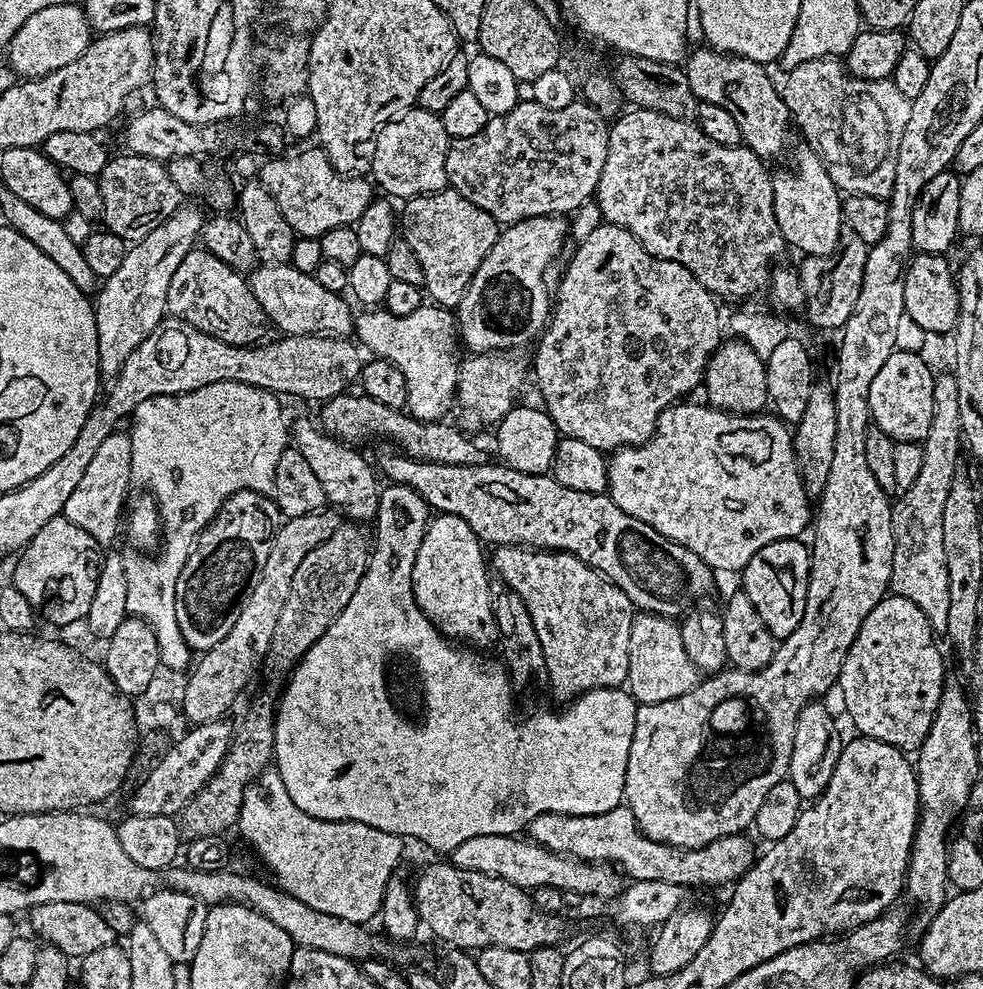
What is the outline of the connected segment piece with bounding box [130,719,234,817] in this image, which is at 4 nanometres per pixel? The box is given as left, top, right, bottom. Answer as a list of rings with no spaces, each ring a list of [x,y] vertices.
[[[227,719],[211,720],[205,724],[193,724],[187,730],[181,740],[173,739],[171,744],[156,763],[142,776],[138,788],[135,790],[130,802],[131,811],[135,815],[162,814],[163,816],[175,817],[179,815],[185,806],[210,782],[210,778],[222,766],[226,758],[228,748],[232,745],[234,735],[233,725],[228,725]]]

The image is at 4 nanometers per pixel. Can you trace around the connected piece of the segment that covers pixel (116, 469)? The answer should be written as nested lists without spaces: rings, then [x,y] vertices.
[[[117,430],[110,434],[110,438],[103,440],[102,446],[98,446],[90,466],[86,466],[82,479],[78,481],[78,487],[70,493],[62,515],[74,522],[74,526],[82,526],[82,530],[86,530],[96,544],[112,544],[119,532],[121,535],[126,505],[130,500],[128,487],[133,487],[133,484],[132,438],[127,431]]]

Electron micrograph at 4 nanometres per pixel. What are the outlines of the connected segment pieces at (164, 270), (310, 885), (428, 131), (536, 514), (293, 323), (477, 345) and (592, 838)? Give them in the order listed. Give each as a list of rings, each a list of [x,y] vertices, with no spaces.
[[[188,202],[181,203],[180,208],[162,222],[162,226],[154,226],[146,238],[135,241],[129,247],[126,258],[122,258],[122,266],[118,266],[118,270],[114,270],[114,274],[107,276],[99,285],[94,296],[94,311],[101,377],[116,377],[126,358],[130,358],[130,354],[142,346],[142,341],[150,338],[150,330],[164,320],[168,312],[170,282],[182,258],[197,247],[204,231],[206,212],[201,208]]]
[[[275,770],[261,772],[246,790],[240,807],[238,832],[276,875],[274,880],[280,891],[290,893],[298,902],[306,902],[306,906],[314,910],[322,910],[322,914],[334,914],[334,918],[346,918],[346,922],[355,924],[367,925],[372,922],[368,920],[375,921],[381,915],[387,882],[404,856],[405,841],[386,830],[353,820],[319,820],[306,814],[306,810],[298,810],[286,790],[286,782],[282,782],[280,773]]]
[[[419,106],[407,108],[386,121],[376,133],[376,149],[372,159],[371,179],[381,193],[389,197],[411,198],[429,196],[449,187],[446,174],[446,154],[450,138],[437,113]]]
[[[392,450],[389,456],[381,458],[380,464],[378,460],[378,468],[383,475],[385,472],[389,476],[392,484],[409,484],[411,488],[415,488],[428,503],[429,509],[462,518],[462,522],[466,522],[466,526],[470,526],[470,530],[474,530],[474,534],[485,545],[514,544],[537,550],[568,552],[577,556],[614,586],[618,586],[618,590],[622,590],[622,594],[630,598],[633,609],[640,612],[680,618],[693,607],[692,596],[704,596],[711,590],[713,569],[702,562],[702,558],[698,558],[694,550],[686,550],[686,546],[658,534],[654,526],[646,526],[646,522],[630,518],[630,514],[618,510],[618,506],[608,495],[570,490],[570,486],[562,486],[562,482],[558,482],[551,474],[522,474],[518,470],[495,463],[489,462],[482,466],[450,466],[442,462],[431,464]]]
[[[291,262],[287,264],[260,264],[259,267],[255,269],[251,273],[250,283],[252,285],[252,293],[254,294],[254,298],[258,298],[258,306],[262,306],[262,310],[268,316],[269,321],[273,325],[276,324],[281,329],[279,330],[283,335],[286,336],[343,336],[345,338],[351,337],[354,332],[354,311],[352,312],[352,308],[350,305],[344,301],[345,297],[338,292],[331,292],[330,290],[326,290],[322,286],[318,286],[318,282],[316,281],[316,277],[310,273],[303,273],[302,270],[295,267],[295,265]]]
[[[563,215],[558,216],[539,216],[538,218],[526,218],[517,224],[509,224],[497,235],[494,246],[490,250],[490,254],[486,254],[486,258],[482,258],[482,266],[478,266],[478,270],[474,274],[474,278],[470,278],[470,286],[466,286],[466,294],[460,299],[458,305],[458,329],[459,339],[462,341],[463,347],[469,353],[477,352],[502,352],[505,350],[520,350],[523,344],[531,345],[543,333],[554,307],[554,296],[548,293],[548,267],[555,262],[560,256],[560,251],[564,248],[564,239],[569,239],[570,224]]]
[[[626,806],[611,808],[608,812],[595,812],[589,816],[575,816],[574,814],[562,814],[561,812],[543,812],[538,814],[526,825],[527,839],[540,844],[552,852],[560,852],[564,856],[570,856],[574,860],[586,860],[597,864],[611,864],[615,866],[625,877],[632,880],[645,880],[646,882],[666,882],[667,884],[679,884],[700,888],[703,884],[728,884],[740,879],[746,874],[746,870],[757,859],[757,849],[752,849],[752,844],[747,840],[747,835],[723,836],[714,842],[710,842],[701,848],[679,848],[670,846],[666,842],[658,842],[650,838],[640,829],[634,814]]]

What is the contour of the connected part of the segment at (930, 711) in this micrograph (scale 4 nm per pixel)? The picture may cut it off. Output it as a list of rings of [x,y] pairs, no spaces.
[[[895,594],[885,595],[883,600],[866,614],[866,622],[858,630],[858,638],[846,654],[846,662],[840,671],[838,693],[844,699],[844,708],[852,719],[852,724],[859,735],[869,736],[878,742],[886,742],[899,748],[905,754],[912,754],[919,749],[921,742],[930,730],[930,722],[938,710],[940,695],[946,683],[944,660],[936,649],[937,637],[931,622],[910,602]]]

